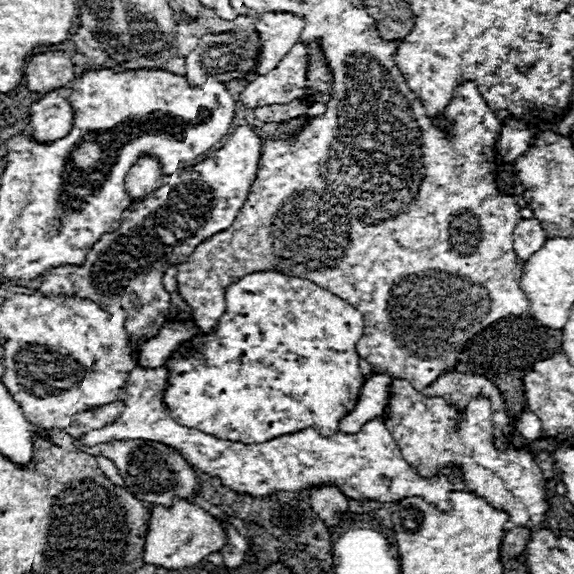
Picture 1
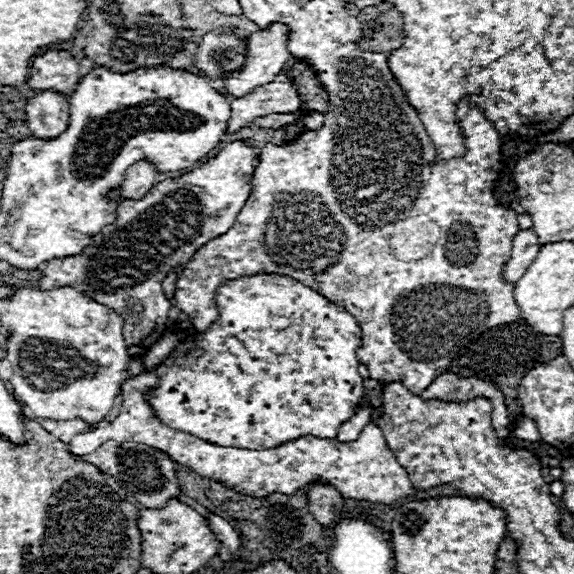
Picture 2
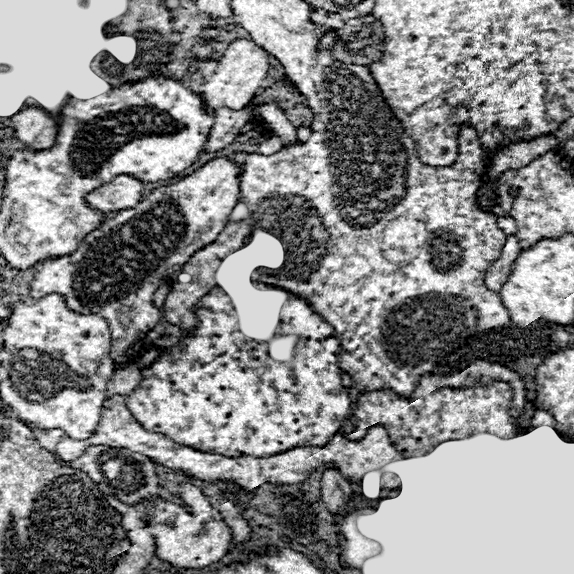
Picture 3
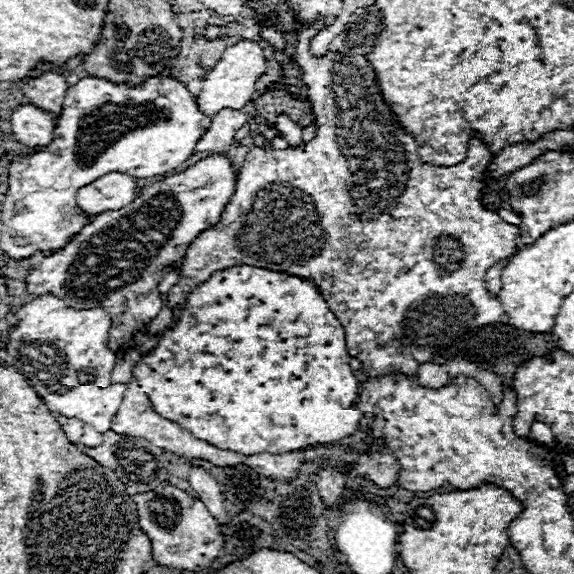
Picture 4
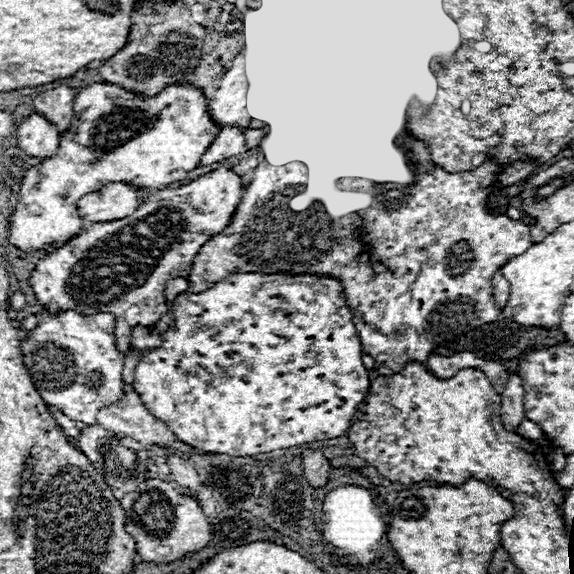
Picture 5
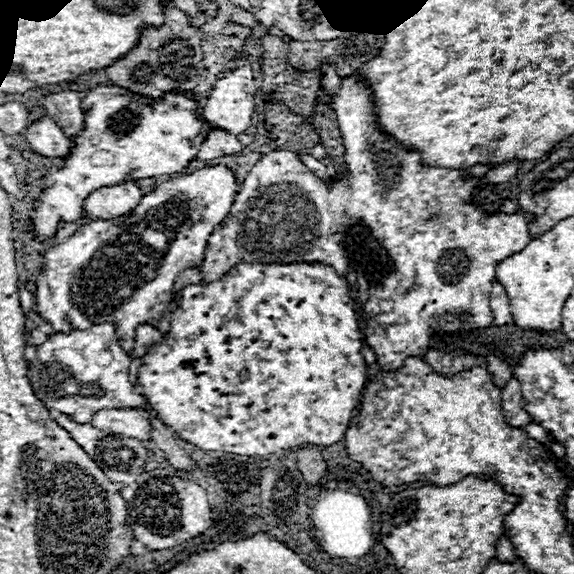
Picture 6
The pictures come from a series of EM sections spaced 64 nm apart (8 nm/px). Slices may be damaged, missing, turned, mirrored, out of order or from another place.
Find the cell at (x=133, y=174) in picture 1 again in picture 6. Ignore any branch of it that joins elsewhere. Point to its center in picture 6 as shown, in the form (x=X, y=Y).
(x=109, y=202)

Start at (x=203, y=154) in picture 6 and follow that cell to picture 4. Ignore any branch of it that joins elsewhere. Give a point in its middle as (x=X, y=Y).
(x=222, y=131)

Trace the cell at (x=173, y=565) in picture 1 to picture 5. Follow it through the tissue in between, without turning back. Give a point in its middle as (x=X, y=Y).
(x=167, y=527)

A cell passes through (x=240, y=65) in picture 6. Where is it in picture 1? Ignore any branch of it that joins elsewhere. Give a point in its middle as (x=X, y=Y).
(x=280, y=32)

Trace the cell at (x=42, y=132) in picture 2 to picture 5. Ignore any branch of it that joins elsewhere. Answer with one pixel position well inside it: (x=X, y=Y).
(x=36, y=136)

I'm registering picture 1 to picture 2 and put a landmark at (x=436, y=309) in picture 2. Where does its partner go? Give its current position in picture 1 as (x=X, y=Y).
(x=438, y=302)

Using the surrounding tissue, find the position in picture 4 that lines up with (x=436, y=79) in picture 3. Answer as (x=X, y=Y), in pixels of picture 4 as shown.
(x=439, y=70)

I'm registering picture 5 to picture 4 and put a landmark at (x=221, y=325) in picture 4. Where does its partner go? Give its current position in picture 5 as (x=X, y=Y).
(x=226, y=330)

